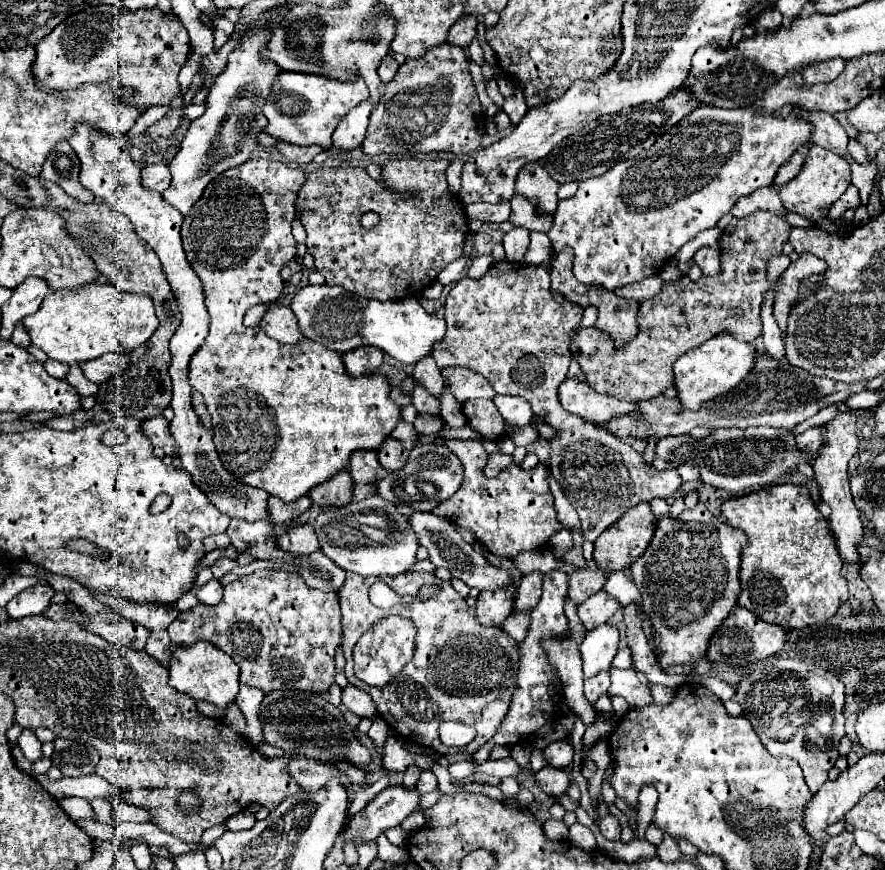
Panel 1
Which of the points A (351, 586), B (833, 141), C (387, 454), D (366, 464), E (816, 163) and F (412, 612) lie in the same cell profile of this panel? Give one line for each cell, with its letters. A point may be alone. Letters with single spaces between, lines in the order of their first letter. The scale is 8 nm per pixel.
A F
B
C
D
E

